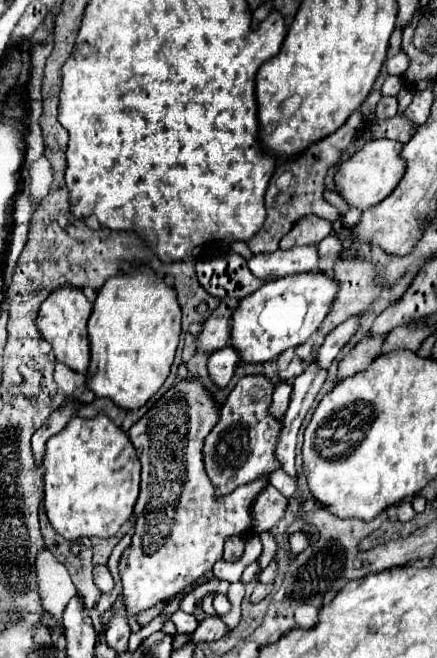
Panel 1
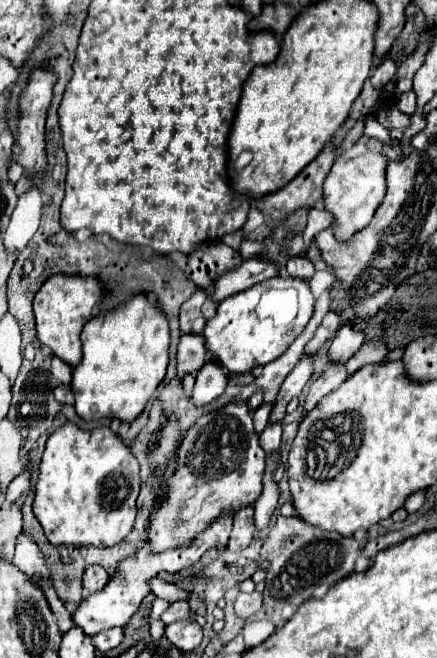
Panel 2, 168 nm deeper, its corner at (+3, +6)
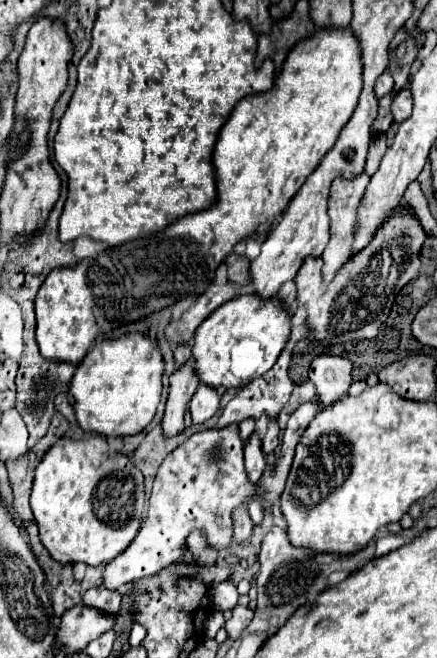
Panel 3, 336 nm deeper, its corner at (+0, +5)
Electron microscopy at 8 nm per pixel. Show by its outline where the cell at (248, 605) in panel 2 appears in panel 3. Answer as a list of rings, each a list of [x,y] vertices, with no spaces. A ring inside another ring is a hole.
[[[237,605],[233,611],[231,611],[231,617],[225,621],[225,629],[227,629],[227,635],[231,639],[237,639],[245,627],[249,625],[249,621],[253,619],[253,611],[249,607],[243,607],[243,605]]]

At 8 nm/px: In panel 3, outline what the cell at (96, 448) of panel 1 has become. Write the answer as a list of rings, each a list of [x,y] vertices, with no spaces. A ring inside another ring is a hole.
[[[91,435],[89,439],[61,437],[45,453],[43,461],[35,471],[35,483],[31,493],[33,517],[39,525],[41,543],[59,563],[83,561],[87,565],[99,565],[111,561],[113,557],[117,557],[117,553],[123,553],[141,527],[143,503],[143,473],[123,453],[117,453],[117,461],[113,461],[103,435]]]

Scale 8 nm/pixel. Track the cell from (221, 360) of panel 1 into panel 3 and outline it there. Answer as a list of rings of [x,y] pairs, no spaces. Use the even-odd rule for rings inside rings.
[[[201,383],[189,403],[189,411],[191,411],[191,417],[193,417],[193,423],[203,423],[207,421],[209,417],[213,417],[219,409],[219,401],[221,401],[221,395],[217,389],[209,389],[209,385]]]

